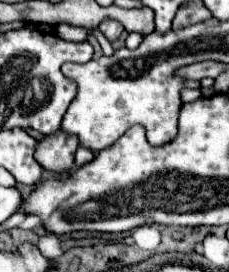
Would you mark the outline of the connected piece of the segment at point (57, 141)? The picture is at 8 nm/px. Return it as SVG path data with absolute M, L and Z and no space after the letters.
M62 130L58 134L46 136L40 140L34 158L44 170L56 172L56 174L66 174L74 166L74 152L78 148L78 138L64 134Z

